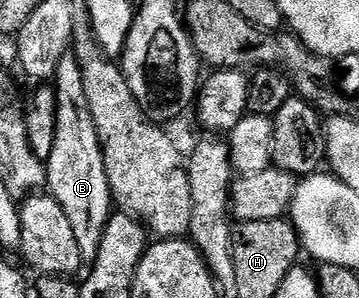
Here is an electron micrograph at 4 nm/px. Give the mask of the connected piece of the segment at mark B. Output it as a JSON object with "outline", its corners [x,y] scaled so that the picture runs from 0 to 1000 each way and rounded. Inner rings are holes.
{"outline":[[[192,178],[162,205],[150,268],[159,319],[159,419],[150,436],[150,493],[131,534],[131,638],[184,701],[184,732],[206,765],[217,839],[237,876],[265,869],[284,822],[284,795],[304,735],[318,718],[312,638],[295,594],[290,497],[279,490],[273,433],[251,379],[251,339],[228,275],[228,232],[212,188]]]}

